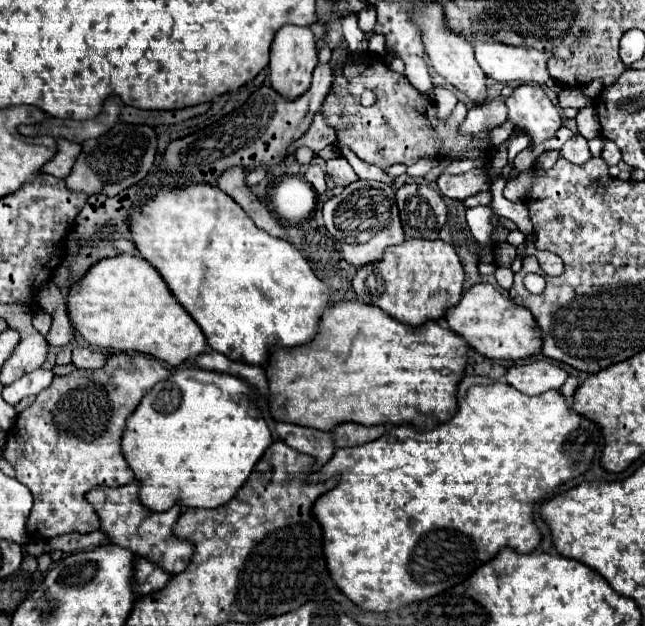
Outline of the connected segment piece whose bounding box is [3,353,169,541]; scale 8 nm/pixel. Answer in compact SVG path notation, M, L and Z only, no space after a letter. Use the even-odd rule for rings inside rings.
M109 353L109 361L101 367L101 369L77 369L69 375L63 375L63 377L55 377L51 381L51 385L47 389L43 389L35 403L31 407L27 407L25 411L21 411L17 415L17 421L13 425L13 429L9 431L7 435L7 443L3 447L3 457L11 463L11 467L17 471L17 481L27 485L33 493L33 509L31 509L31 515L27 519L27 533L31 539L37 539L37 541L45 541L45 539L53 539L53 537L59 537L59 535L67 535L67 533L93 533L99 529L99 517L95 515L95 509L85 501L85 493L95 489L95 487L121 487L121 485L127 485L131 481L135 481L133 477L133 471L127 467L123 455L121 455L121 435L123 435L123 427L125 427L125 421L127 417L135 411L135 407L139 405L141 397L159 381L167 379L169 377L169 369L159 361L159 359L149 359L145 355L127 355L127 353Z

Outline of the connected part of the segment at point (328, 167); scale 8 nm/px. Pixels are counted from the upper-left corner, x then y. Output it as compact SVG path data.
M335 157L335 159L327 161L327 163L325 163L325 171L327 171L329 177L331 177L337 185L341 185L341 187L347 187L349 183L357 181L355 171L353 171L353 167L349 165L349 161L347 161L345 157Z

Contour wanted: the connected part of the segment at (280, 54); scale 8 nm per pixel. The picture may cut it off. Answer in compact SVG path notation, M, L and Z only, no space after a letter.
M285 25L277 31L271 45L271 63L269 63L269 79L271 87L287 101L295 101L311 87L311 73L317 65L317 49L315 39L309 27Z

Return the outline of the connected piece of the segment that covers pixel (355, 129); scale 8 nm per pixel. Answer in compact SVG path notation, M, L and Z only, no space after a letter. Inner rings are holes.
M343 43L333 49L333 61L337 67L333 73L333 89L323 105L325 119L337 131L337 141L347 145L361 161L377 165L385 171L395 163L413 165L421 157L491 157L489 151L471 149L471 135L457 133L459 123L467 115L467 107L463 103L457 103L447 123L441 123L437 119L437 107L427 97L421 97L421 93L407 81L405 75L391 71L389 65L379 57L367 55L363 61L353 61L347 51L347 43ZM365 89L371 89L377 95L375 105L369 109L359 101Z

